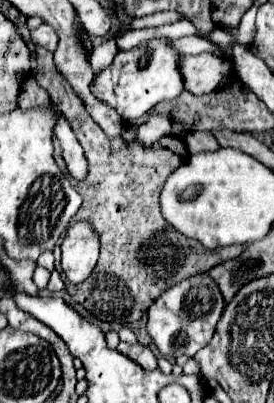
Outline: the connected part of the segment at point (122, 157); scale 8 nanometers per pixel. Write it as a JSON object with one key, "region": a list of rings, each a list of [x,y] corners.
{"region":[[[36,47],[36,61],[36,81],[50,93],[50,99],[54,99],[52,103],[70,123],[88,159],[88,177],[74,183],[74,189],[82,195],[82,207],[74,219],[90,221],[102,241],[100,259],[92,275],[78,285],[68,283],[61,269],[61,241],[54,247],[55,269],[60,272],[68,287],[68,295],[76,303],[80,303],[98,321],[134,325],[140,321],[152,301],[158,299],[166,289],[174,287],[182,279],[206,273],[216,263],[235,259],[243,252],[243,245],[231,245],[214,251],[204,249],[198,241],[184,237],[162,219],[158,207],[158,195],[162,191],[160,187],[170,171],[174,171],[188,155],[178,137],[162,137],[148,149],[144,149],[142,143],[128,145],[120,135],[108,137],[86,113],[84,103],[74,95],[72,87],[62,79],[62,75],[58,75],[52,53]]]}

